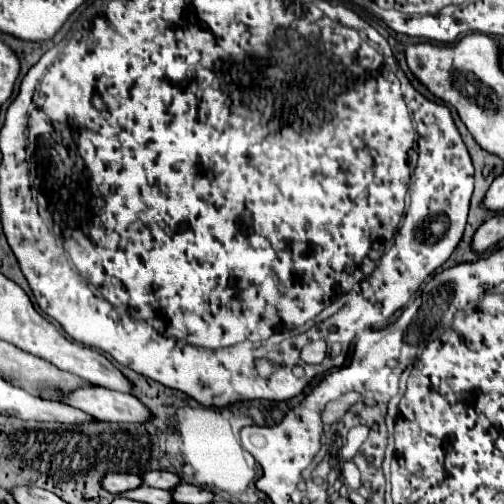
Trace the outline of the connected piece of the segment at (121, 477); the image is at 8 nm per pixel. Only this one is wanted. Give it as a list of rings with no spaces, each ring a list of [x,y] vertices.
[[[107,472],[107,474],[101,478],[101,486],[103,486],[107,492],[111,492],[111,494],[119,494],[119,492],[125,492],[125,490],[131,490],[131,488],[141,486],[141,478],[139,478],[139,476],[133,476],[133,474]]]

